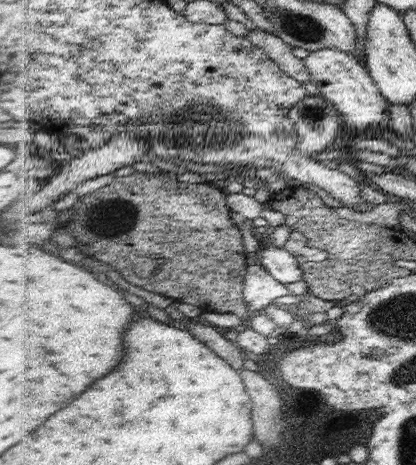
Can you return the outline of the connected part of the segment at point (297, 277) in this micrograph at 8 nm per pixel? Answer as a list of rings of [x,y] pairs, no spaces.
[[[263,246],[260,250],[260,262],[283,284],[293,284],[293,282],[304,280],[305,272],[299,257],[291,254],[287,248]]]

